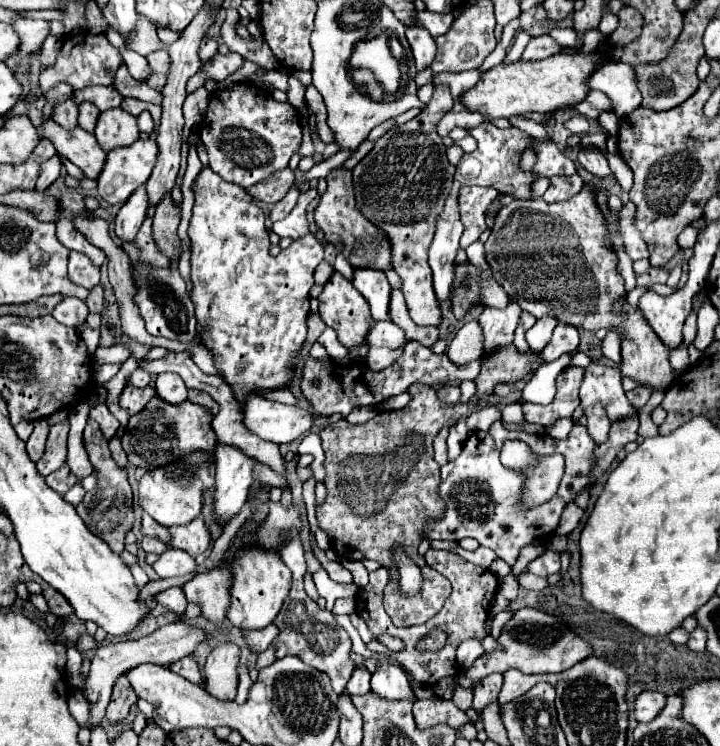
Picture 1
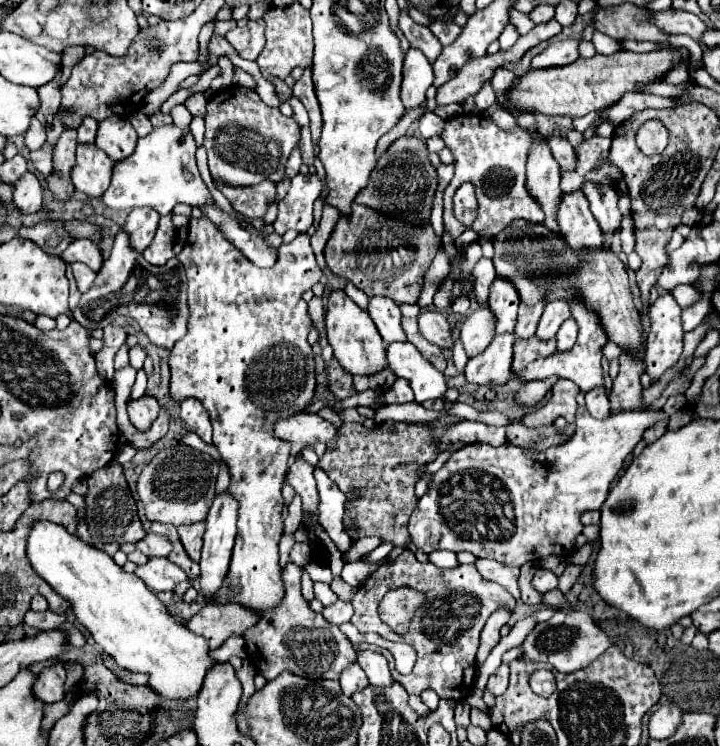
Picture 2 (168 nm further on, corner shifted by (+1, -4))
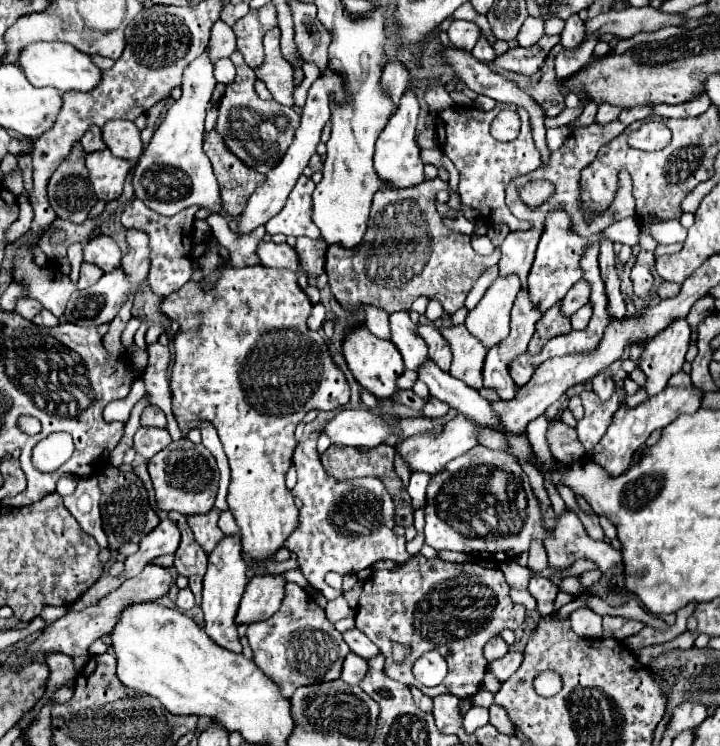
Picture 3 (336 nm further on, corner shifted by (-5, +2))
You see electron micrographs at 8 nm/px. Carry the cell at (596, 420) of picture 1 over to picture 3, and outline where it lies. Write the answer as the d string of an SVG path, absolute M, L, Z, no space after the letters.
M598 373L598 377L592 379L592 387L598 393L598 397L602 397L604 401L610 399L610 395L616 389L614 387L614 379L612 379L612 373Z

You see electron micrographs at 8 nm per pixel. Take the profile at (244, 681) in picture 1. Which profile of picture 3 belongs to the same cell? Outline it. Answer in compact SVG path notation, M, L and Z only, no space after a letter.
M224 537L218 547L210 553L208 557L208 571L204 577L204 593L202 593L202 611L204 611L204 631L206 635L220 647L232 651L232 653L242 653L242 645L238 641L238 631L236 631L236 611L242 599L242 593L248 585L248 565L242 557L240 551L240 537Z

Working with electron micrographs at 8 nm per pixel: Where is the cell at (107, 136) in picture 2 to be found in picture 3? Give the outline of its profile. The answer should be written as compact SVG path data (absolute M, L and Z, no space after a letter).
M122 119L108 121L102 127L102 139L114 157L120 157L126 161L138 161L144 149L138 127Z

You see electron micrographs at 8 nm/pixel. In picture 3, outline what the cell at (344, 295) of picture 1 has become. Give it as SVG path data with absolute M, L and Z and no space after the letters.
M358 327L346 335L344 357L346 357L348 369L352 371L354 379L364 389L368 389L378 399L392 399L394 397L394 393L398 391L396 379L404 373L404 365L402 365L402 357L398 357L398 349L394 349L392 341L376 339L374 335L370 335L370 331L366 327Z

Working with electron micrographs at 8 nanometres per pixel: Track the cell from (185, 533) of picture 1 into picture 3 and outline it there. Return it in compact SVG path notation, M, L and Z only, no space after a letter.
M210 509L210 513L200 513L200 515L188 517L188 525L194 531L196 541L202 545L202 549L206 553L210 553L224 537L218 527L218 517L220 517L218 509Z

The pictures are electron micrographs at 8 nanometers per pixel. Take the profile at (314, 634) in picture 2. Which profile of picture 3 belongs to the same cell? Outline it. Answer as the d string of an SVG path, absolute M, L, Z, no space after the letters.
M296 583L286 585L286 597L280 609L266 621L250 623L246 631L256 665L282 689L284 697L292 697L298 687L334 681L342 673L342 661L350 651L342 633L326 619L324 609Z

